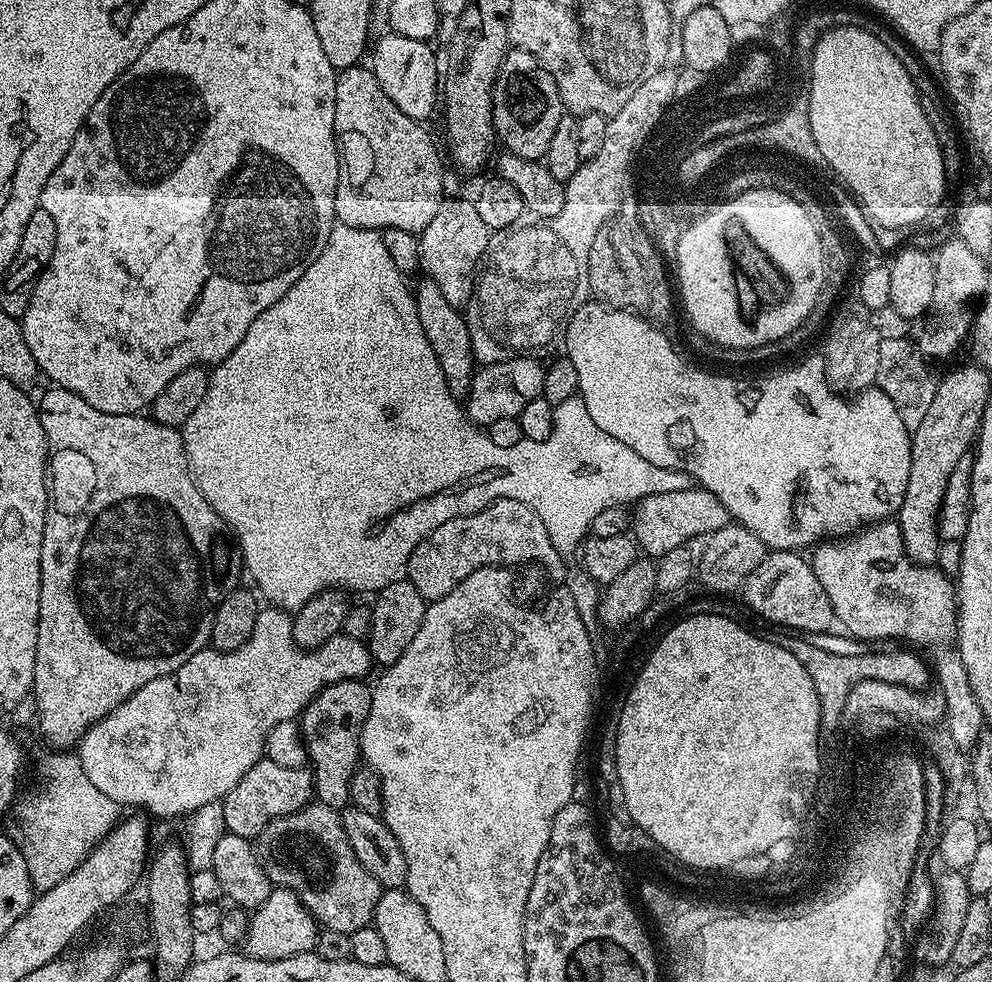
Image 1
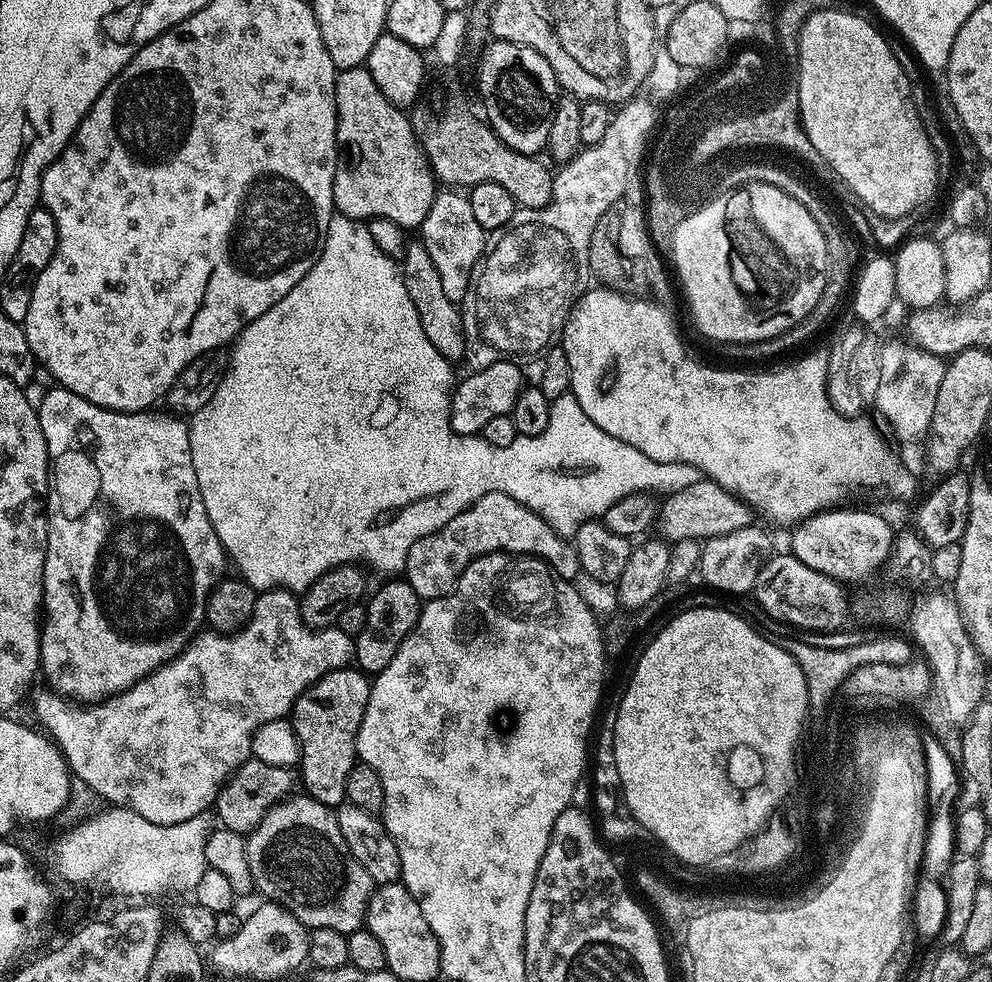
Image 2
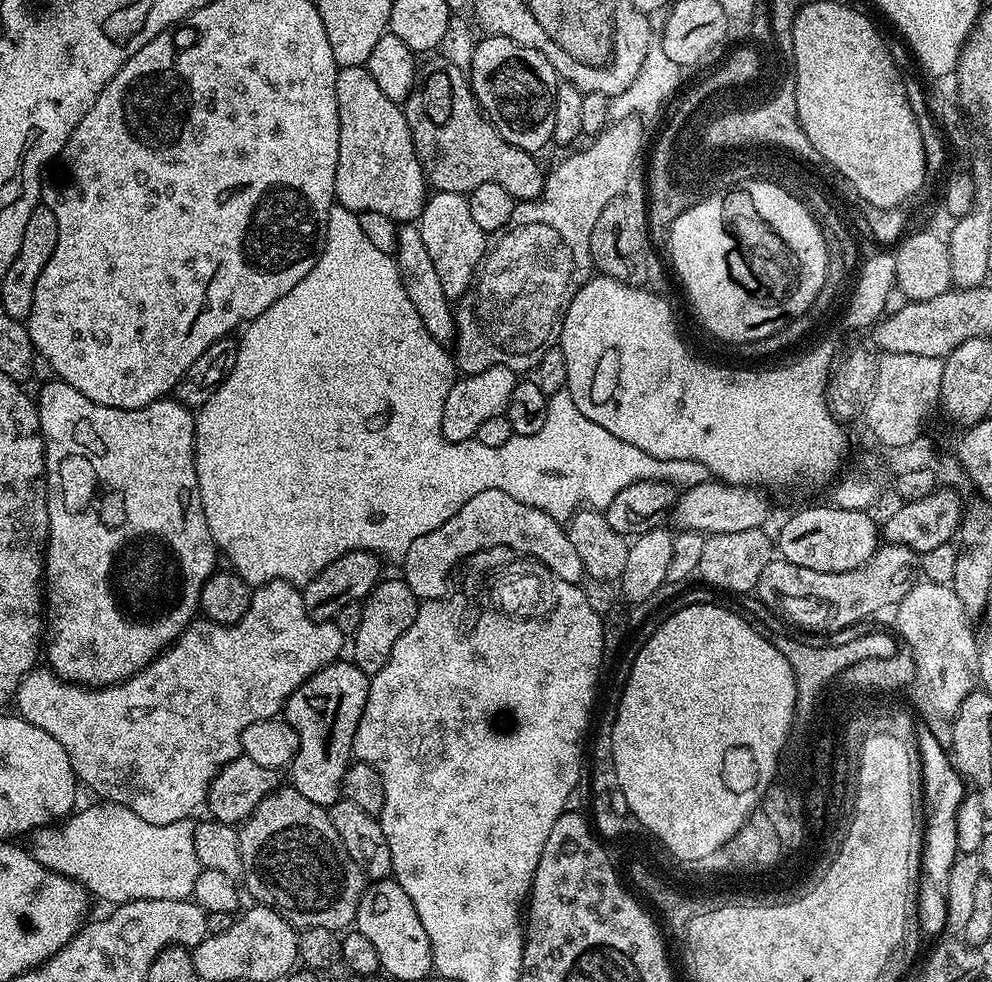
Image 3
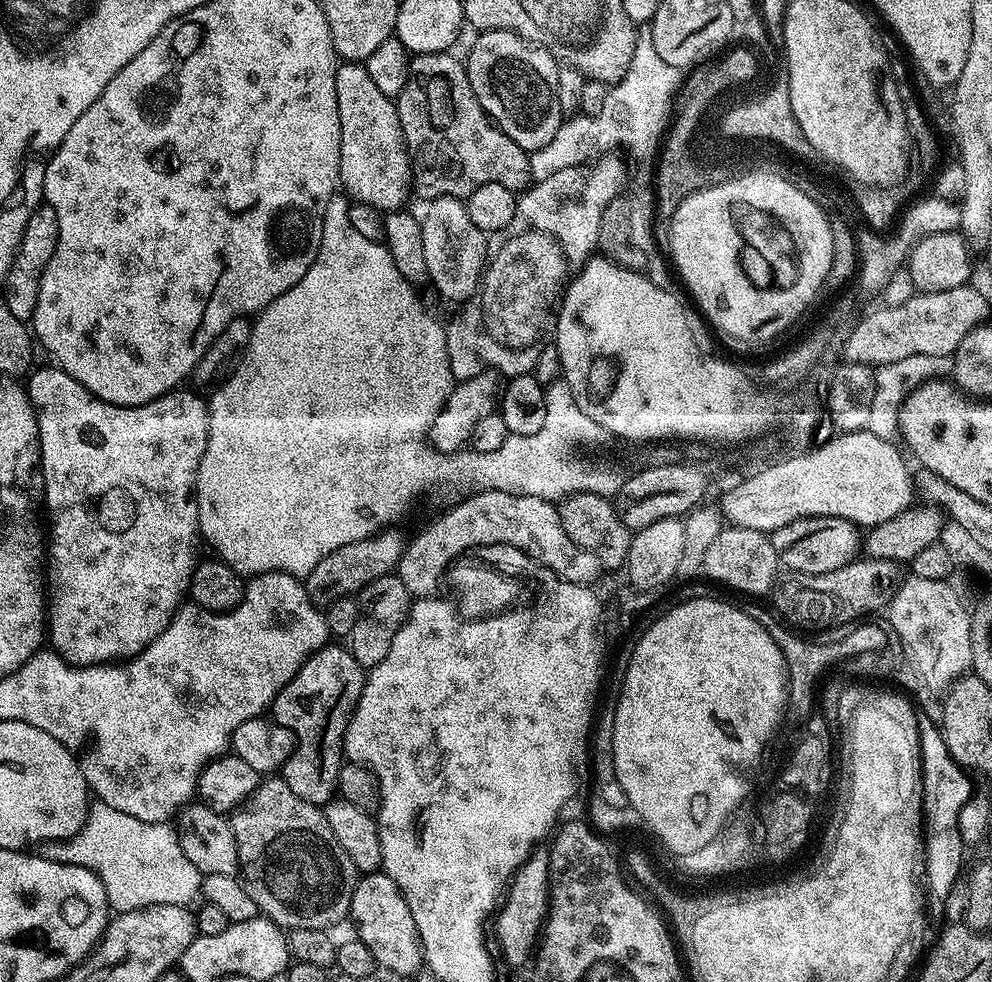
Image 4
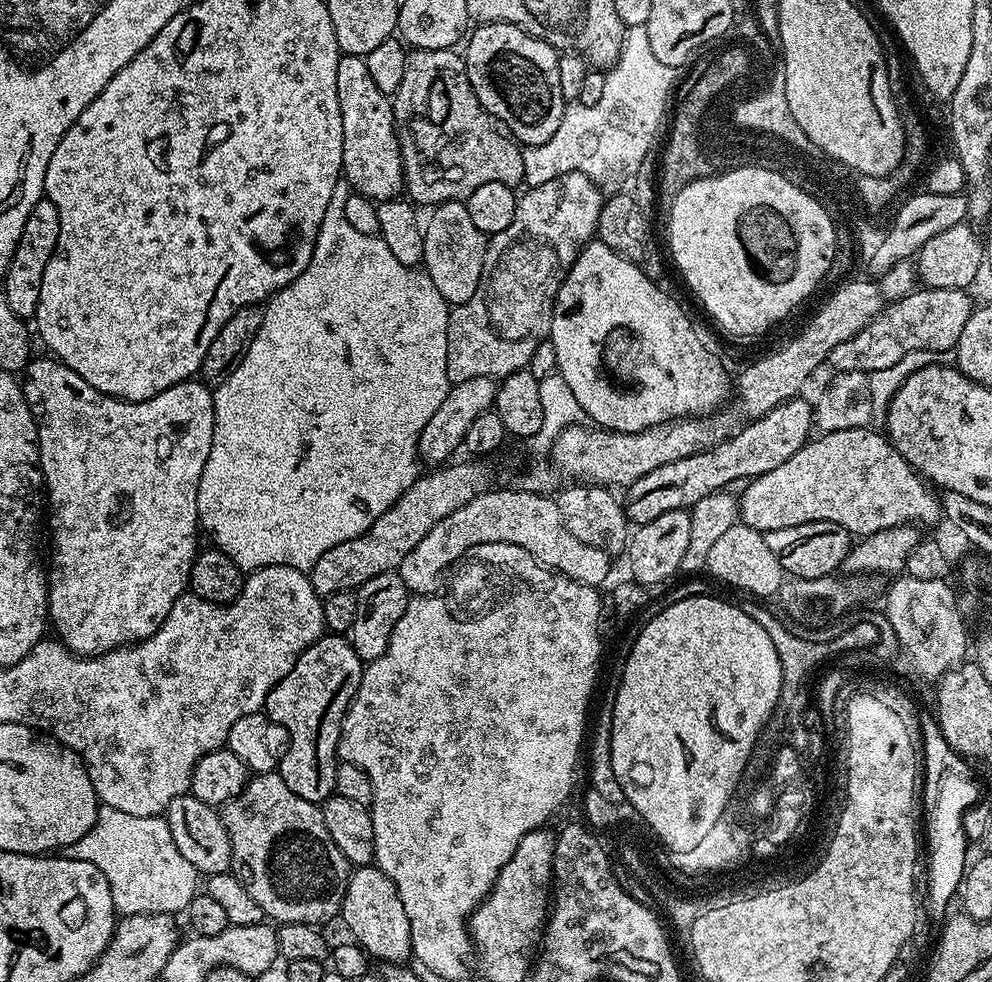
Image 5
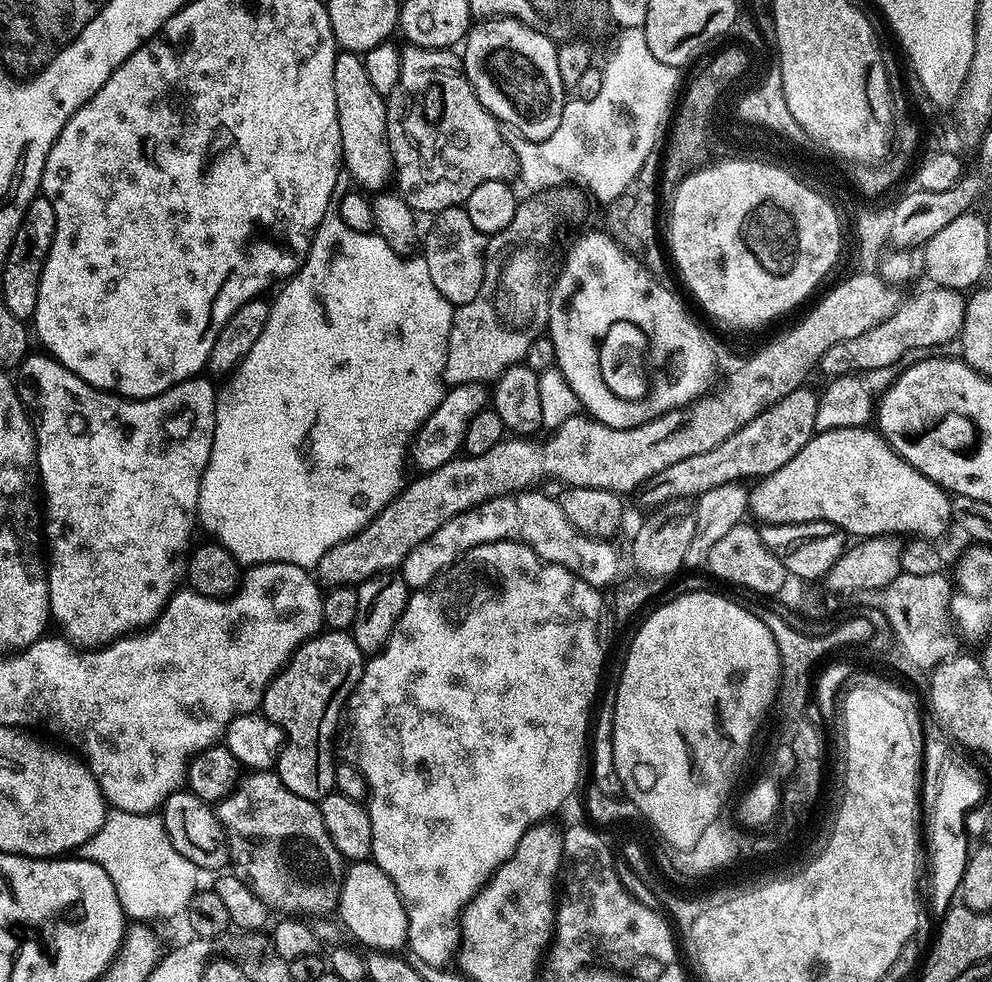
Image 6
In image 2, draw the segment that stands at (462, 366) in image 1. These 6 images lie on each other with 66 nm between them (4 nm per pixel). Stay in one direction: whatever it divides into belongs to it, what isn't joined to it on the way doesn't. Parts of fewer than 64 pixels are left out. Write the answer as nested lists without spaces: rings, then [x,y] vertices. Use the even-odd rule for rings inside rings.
[[[419,242],[409,243],[399,265],[402,278],[406,282],[406,294],[410,294],[410,302],[414,302],[414,310],[418,310],[418,322],[422,322],[422,330],[426,333],[426,338],[430,338],[434,350],[438,350],[442,358],[450,362],[463,361],[466,334],[462,322],[461,305],[455,300],[446,298],[438,269],[435,268],[434,261],[430,259],[430,254],[426,254],[424,245]]]

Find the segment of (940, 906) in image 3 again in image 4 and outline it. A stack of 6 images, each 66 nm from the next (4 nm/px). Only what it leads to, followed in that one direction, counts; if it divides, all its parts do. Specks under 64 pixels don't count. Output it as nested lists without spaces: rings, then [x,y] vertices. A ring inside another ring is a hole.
[[[920,714],[917,718],[920,735],[920,754],[918,772],[922,777],[922,824],[928,827],[928,844],[940,852],[932,852],[928,856],[928,880],[932,884],[940,884],[951,874],[951,864],[956,856],[952,852],[944,852],[948,847],[961,847],[958,834],[958,814],[962,806],[971,798],[974,785],[968,781],[969,773],[960,767],[960,763],[950,754],[944,741],[944,734],[939,723],[930,717]]]

